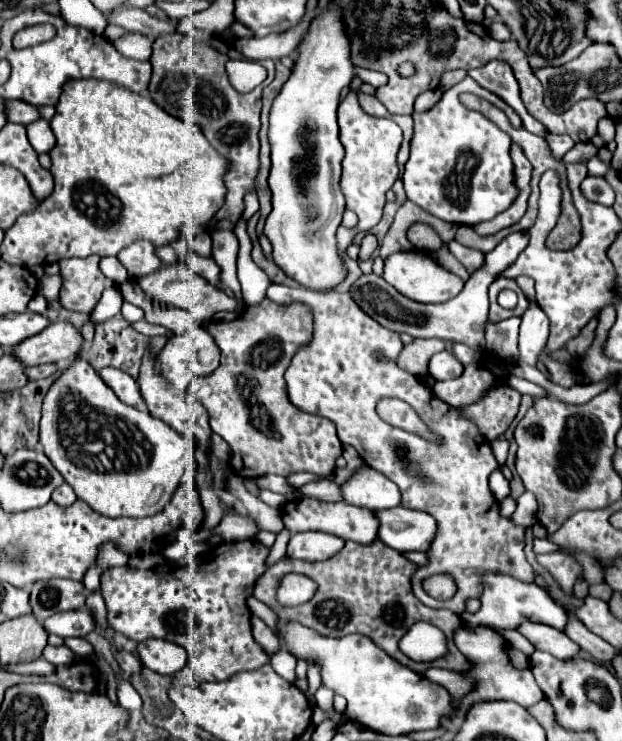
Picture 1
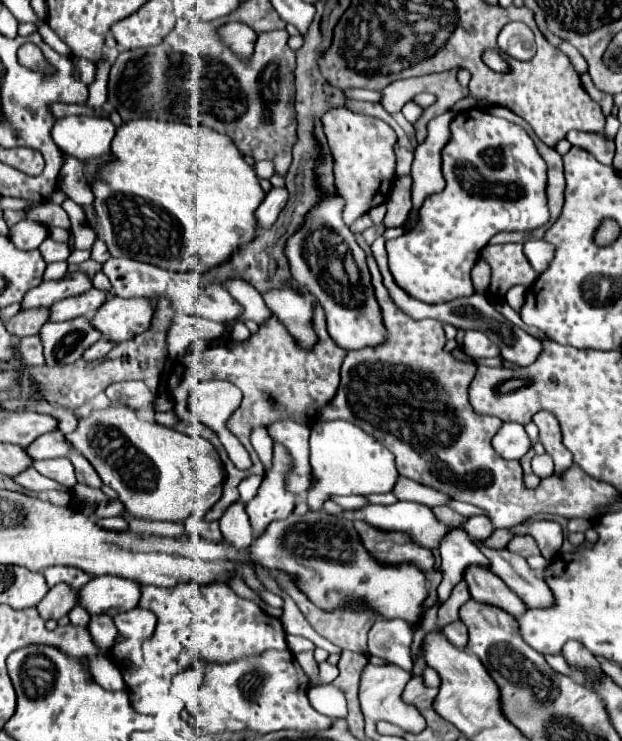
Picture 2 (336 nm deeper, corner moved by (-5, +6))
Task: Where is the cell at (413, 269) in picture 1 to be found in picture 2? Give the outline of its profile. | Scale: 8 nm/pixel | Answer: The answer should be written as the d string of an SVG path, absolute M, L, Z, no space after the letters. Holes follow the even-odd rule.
M481 109L461 111L451 123L451 139L443 147L443 177L447 181L445 189L425 199L419 209L417 227L387 241L389 269L397 285L423 303L447 303L457 297L473 295L471 267L477 263L479 251L493 235L501 231L535 231L549 221L545 195L547 167L537 153L533 139L521 125L493 117Z

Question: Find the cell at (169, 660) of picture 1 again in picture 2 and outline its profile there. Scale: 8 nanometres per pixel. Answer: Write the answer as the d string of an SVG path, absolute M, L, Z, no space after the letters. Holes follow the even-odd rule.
M135 607L131 611L123 611L121 615L115 615L113 621L115 621L119 635L133 637L139 641L149 639L153 635L155 623L157 623L153 611L145 611L141 607Z

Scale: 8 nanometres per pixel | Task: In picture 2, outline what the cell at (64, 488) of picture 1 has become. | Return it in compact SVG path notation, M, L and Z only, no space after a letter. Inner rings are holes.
M73 451L69 455L69 459L71 459L73 467L75 467L79 483L85 483L85 485L91 485L91 487L101 487L101 477L97 475L97 471L93 469L93 465L79 451Z

